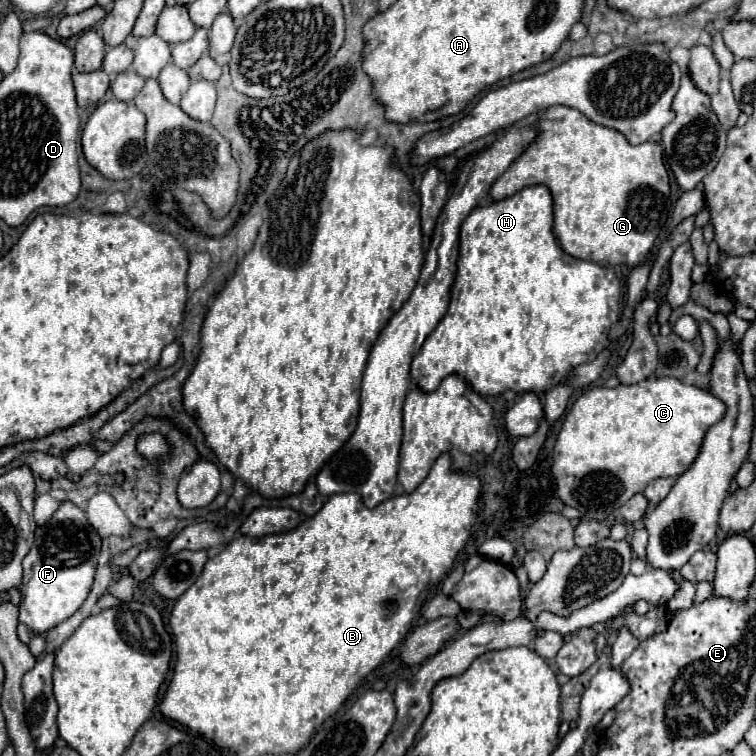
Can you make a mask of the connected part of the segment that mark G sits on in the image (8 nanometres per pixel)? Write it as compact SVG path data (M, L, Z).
M553 106L539 116L539 136L491 186L491 198L503 200L525 186L543 184L553 194L553 232L573 258L611 266L639 266L663 230L671 196L669 174L657 142L633 146L613 128L589 122L579 110Z

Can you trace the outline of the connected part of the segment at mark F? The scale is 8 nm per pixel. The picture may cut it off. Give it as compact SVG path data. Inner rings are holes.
M61 502L51 520L43 526L35 528L35 542L29 550L29 554L23 558L23 582L21 582L21 606L19 606L19 622L27 624L35 634L45 634L57 624L65 622L69 616L75 614L75 610L85 602L93 578L95 578L95 568L97 560L101 554L101 536L93 526L89 526L85 512L75 506L73 502Z

